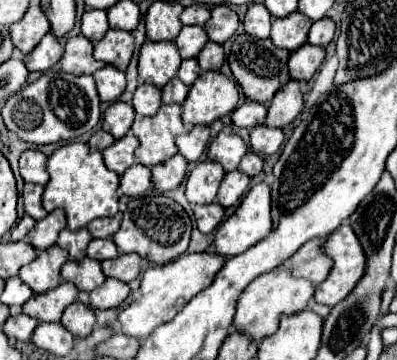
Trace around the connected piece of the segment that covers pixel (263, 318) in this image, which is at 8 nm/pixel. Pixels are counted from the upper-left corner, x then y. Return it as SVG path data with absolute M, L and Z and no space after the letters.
M312 239L300 249L300 253L294 253L280 269L274 269L270 273L264 273L264 277L256 277L248 289L240 295L240 305L236 305L236 321L234 331L248 335L252 341L260 341L262 337L272 335L278 329L282 315L292 315L296 311L304 311L308 299L312 297L316 285L328 277L332 269L332 261L320 251L324 239Z

